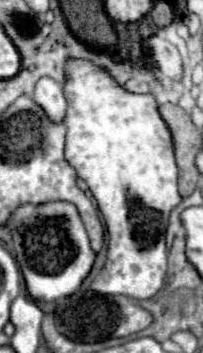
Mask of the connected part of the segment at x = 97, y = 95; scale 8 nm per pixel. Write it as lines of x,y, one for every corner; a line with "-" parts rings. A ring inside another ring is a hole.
70,59
66,63
66,83
64,83
64,97
68,101
68,109
66,109
66,161
76,169
78,177
82,177
88,185
88,189
92,191
98,209
106,221
106,229
108,229
108,255
106,255
106,263
102,267
102,271
96,275
96,279
90,283
90,289
94,293
100,295
126,295
132,299
148,299
154,297
162,285
164,285
164,277
166,277
166,243
164,243
164,233
166,233
166,225
168,225
168,217
170,211
182,201
180,193
178,193
178,165
176,165
176,157
174,157
174,141
172,141
172,133
166,125
166,121
162,119
162,115
158,113
158,103
154,99
154,95
146,93
130,93
126,89
122,89
122,85
118,85
118,81
114,81
114,77
110,75
110,71
90,59

